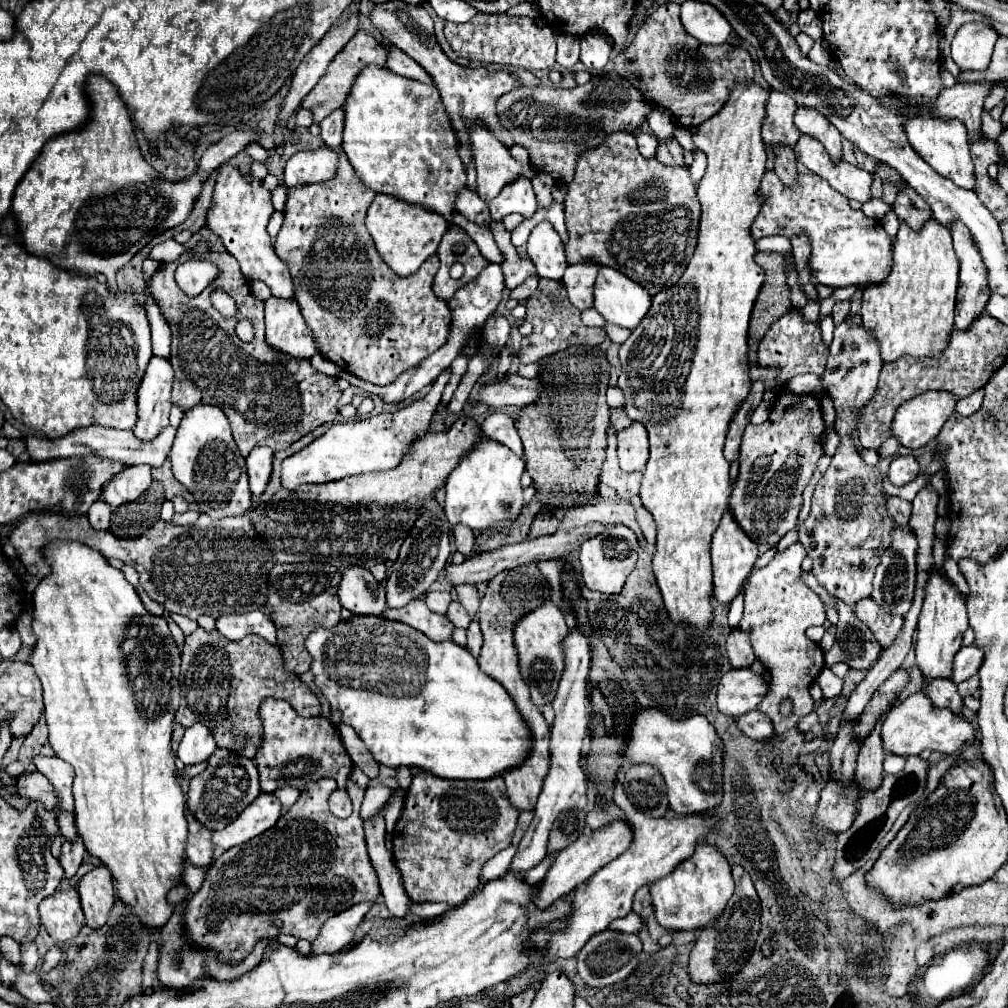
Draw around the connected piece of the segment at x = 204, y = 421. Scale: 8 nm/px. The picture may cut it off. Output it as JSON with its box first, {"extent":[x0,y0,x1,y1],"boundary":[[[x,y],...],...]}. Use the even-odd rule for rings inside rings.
{"extent":[169,405,251,517],"boundary":[[[197,405],[189,409],[177,429],[171,453],[169,453],[175,479],[187,487],[187,491],[199,503],[199,509],[213,517],[239,515],[249,509],[251,491],[247,485],[245,459],[241,457],[225,413],[213,405]]]}

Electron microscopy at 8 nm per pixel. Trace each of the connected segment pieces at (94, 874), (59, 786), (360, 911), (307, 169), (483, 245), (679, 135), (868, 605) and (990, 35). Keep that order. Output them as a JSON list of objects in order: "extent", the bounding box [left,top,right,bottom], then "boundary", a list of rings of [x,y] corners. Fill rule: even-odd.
[{"extent":[77,865,115,927],"boundary":[[[105,865],[93,867],[81,877],[77,891],[85,913],[85,923],[89,927],[101,927],[107,921],[109,909],[115,901],[115,887],[109,869]]]},{"extent":[33,757,73,813],"boundary":[[[33,757],[35,765],[39,771],[51,779],[53,791],[59,799],[59,809],[61,811],[71,811],[73,813],[73,795],[71,795],[71,783],[73,783],[73,767],[57,757]]]},{"extent":[311,903,373,953],"boundary":[[[373,903],[353,905],[353,909],[345,909],[329,917],[329,921],[325,921],[325,925],[321,927],[319,937],[311,943],[311,951],[313,953],[335,953],[335,951],[345,949],[349,943],[353,943],[353,933],[357,925],[363,921],[371,905]]]},{"extent":[284,147,337,185],"boundary":[[[329,147],[297,151],[287,162],[284,169],[285,185],[301,183],[321,183],[337,173],[337,151]]]},{"extent":[465,221,503,263],"boundary":[[[469,221],[469,223],[465,225],[465,231],[467,231],[467,235],[477,243],[477,247],[481,249],[481,253],[483,253],[489,261],[503,263],[503,255],[501,255],[501,251],[499,251],[497,245],[495,245],[493,233],[491,233],[489,227],[479,227],[479,225],[475,225],[475,223]]]},{"extent":[675,129,695,151],"boundary":[[[677,129],[675,131],[675,139],[677,139],[677,143],[683,147],[683,149],[687,149],[687,151],[693,151],[695,149],[695,145],[693,145],[693,141],[691,141],[691,133],[687,131],[687,129]]]},{"extent":[851,599,903,649],"boundary":[[[863,599],[851,605],[855,617],[865,623],[871,633],[875,635],[877,643],[887,649],[893,645],[895,637],[899,635],[899,631],[903,629],[903,617],[893,617],[889,613],[885,613],[881,607],[877,607],[871,599]]]},{"extent":[951,23,997,71],"boundary":[[[965,23],[951,43],[951,57],[961,71],[985,71],[991,63],[997,33],[985,23]]]}]

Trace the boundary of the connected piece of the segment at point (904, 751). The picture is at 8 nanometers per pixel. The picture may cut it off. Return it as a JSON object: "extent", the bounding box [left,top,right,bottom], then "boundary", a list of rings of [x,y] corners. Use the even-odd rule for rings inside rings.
{"extent":[883,693,977,757],"boundary":[[[923,693],[909,695],[905,701],[901,701],[901,705],[889,713],[889,717],[885,719],[885,725],[883,725],[885,749],[895,755],[901,755],[901,757],[921,755],[925,749],[953,755],[965,743],[975,741],[975,737],[977,737],[977,731],[971,721],[953,713],[951,709],[935,707],[929,701],[929,697],[925,697]]]}

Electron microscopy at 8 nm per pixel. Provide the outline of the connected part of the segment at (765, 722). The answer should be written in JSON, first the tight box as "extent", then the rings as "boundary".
{"extent":[737,709,773,741],"boundary":[[[757,709],[737,717],[737,727],[739,727],[739,731],[743,731],[743,735],[747,735],[755,741],[763,741],[773,735],[773,725],[771,725],[769,717],[765,717]]]}

